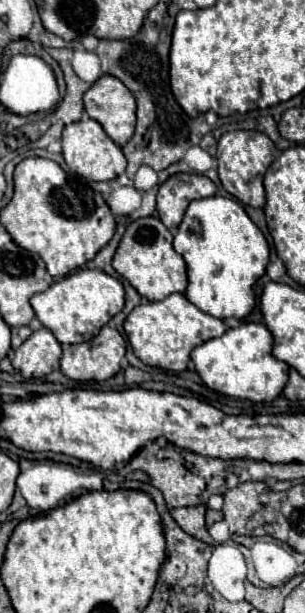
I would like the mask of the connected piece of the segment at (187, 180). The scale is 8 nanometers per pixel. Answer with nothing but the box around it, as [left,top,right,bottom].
[157,173,215,231]

